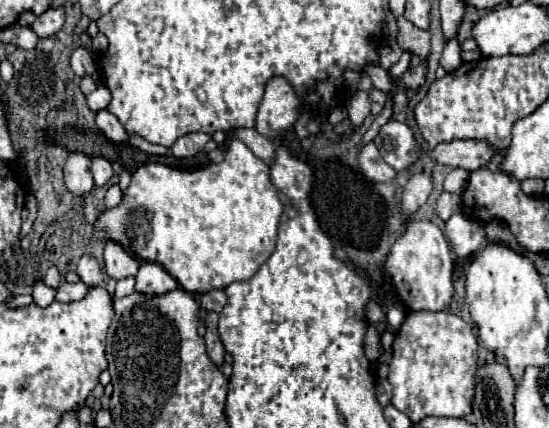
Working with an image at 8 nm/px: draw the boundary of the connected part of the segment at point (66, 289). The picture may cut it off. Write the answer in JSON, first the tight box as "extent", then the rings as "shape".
{"extent":[55,281,89,303],"shape":[[[81,281],[77,285],[75,283],[63,283],[63,285],[57,287],[57,297],[55,299],[61,301],[61,303],[79,301],[79,299],[83,299],[87,295],[87,291],[89,291],[89,287],[83,285]]]}

